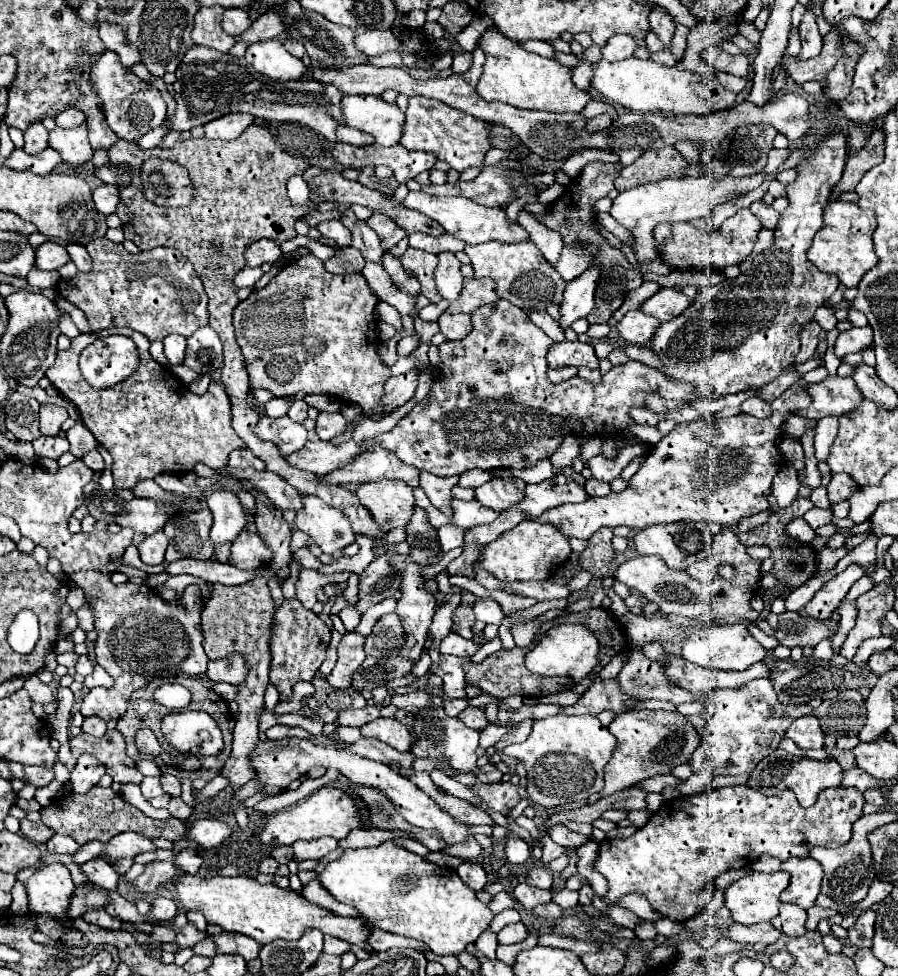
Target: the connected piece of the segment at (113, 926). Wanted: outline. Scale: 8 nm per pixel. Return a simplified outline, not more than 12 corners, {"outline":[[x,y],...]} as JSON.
{"outline":[[88,910],[84,920],[88,924],[120,930],[120,918],[106,910]]}

